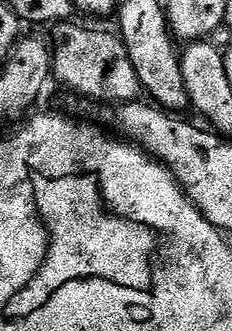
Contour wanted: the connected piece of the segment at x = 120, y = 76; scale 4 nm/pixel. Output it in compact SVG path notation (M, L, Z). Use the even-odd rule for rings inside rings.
M74 21L53 24L51 31L54 32L48 35L54 57L53 78L71 87L76 94L98 103L121 105L137 100L140 95L138 78L126 55L125 42L117 34L109 35L106 31L93 31L76 24Z

